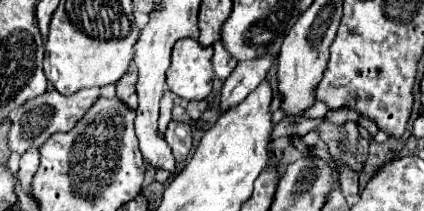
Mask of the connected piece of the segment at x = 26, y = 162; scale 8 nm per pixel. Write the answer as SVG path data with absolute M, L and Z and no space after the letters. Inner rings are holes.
M30 148L28 152L22 154L20 158L20 170L18 170L18 180L20 180L20 186L24 192L30 194L30 182L32 182L32 176L34 172L38 170L38 164L40 164L40 152L38 148Z

